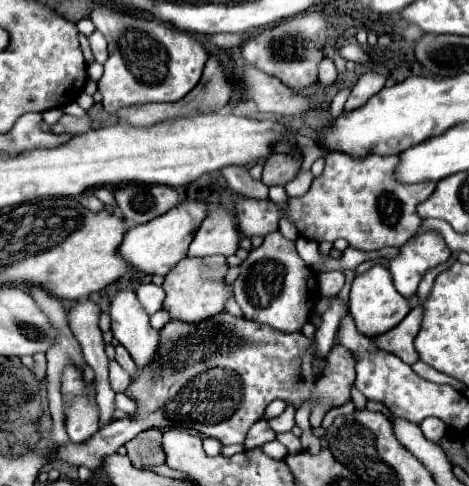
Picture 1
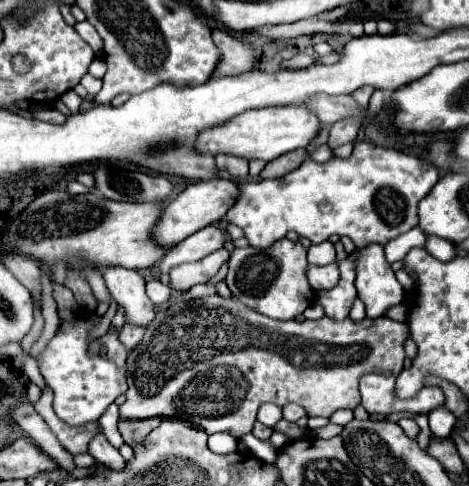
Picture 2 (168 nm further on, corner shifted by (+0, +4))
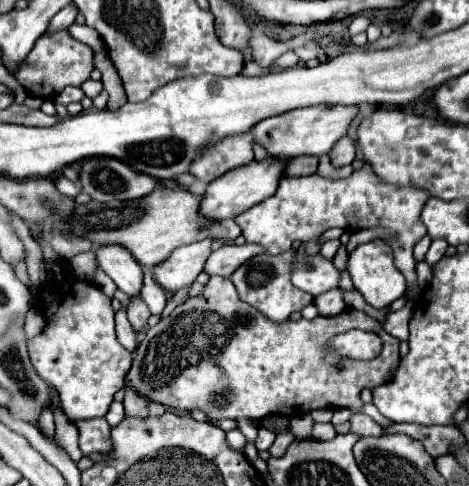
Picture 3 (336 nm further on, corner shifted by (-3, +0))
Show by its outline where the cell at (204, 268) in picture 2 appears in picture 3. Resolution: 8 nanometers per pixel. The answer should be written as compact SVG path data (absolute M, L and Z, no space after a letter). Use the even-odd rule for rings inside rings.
M226 243L208 257L204 271L210 273L210 275L230 277L242 263L246 263L248 259L252 259L256 255L262 255L262 253L264 253L264 247L260 247L260 245Z

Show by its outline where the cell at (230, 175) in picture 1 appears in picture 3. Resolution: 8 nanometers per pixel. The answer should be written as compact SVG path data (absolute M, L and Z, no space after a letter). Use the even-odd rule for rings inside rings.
M252 133L228 135L222 141L218 141L214 147L206 149L200 157L196 157L190 163L188 173L200 181L210 183L216 177L224 175L226 171L250 163L254 159L252 145L254 145Z

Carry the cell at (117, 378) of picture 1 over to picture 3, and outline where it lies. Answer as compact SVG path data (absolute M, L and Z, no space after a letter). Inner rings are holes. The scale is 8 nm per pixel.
M120 309L116 313L116 333L118 333L118 341L128 349L134 351L136 349L136 333L132 329L132 325L126 319L126 309Z

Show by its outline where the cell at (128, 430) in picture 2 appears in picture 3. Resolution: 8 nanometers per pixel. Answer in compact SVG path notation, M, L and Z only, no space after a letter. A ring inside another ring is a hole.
M126 389L126 397L124 397L124 409L126 409L126 417L158 417L164 415L166 407L154 401L148 401L146 397L138 395L134 389Z

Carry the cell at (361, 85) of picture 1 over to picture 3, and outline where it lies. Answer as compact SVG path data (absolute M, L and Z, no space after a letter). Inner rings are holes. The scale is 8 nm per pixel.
M350 137L338 141L334 145L334 151L330 151L330 161L334 167L342 167L354 161L354 143Z

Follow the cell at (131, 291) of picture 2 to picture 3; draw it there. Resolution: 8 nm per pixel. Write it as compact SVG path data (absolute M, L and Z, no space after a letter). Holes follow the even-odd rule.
M98 245L96 261L120 291L134 297L142 289L142 265L122 245Z

